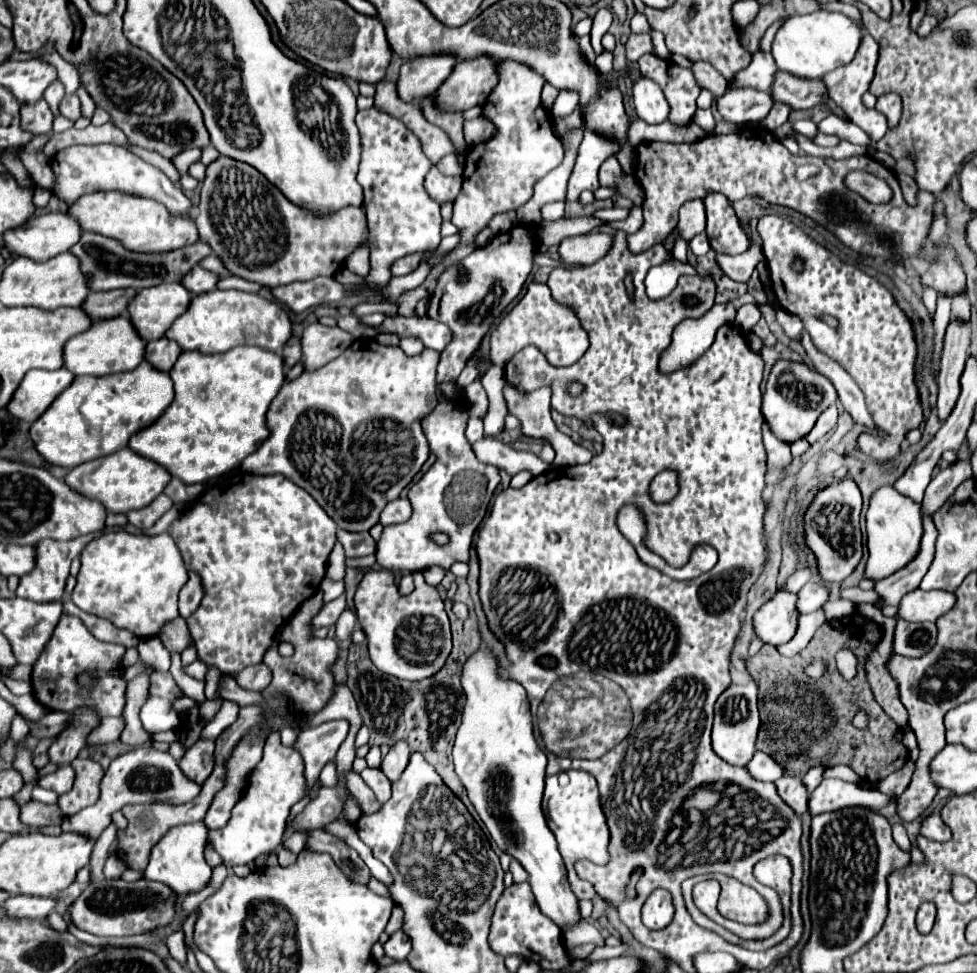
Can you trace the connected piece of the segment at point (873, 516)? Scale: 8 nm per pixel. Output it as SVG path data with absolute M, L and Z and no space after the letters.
M882 486L872 494L870 508L866 514L866 528L868 528L870 556L868 556L868 564L864 570L864 578L878 582L878 580L902 570L918 554L918 544L922 540L920 504L894 492L892 486Z

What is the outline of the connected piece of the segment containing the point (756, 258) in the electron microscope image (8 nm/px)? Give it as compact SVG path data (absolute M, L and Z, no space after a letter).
M752 240L752 248L744 254L738 256L726 256L726 254L718 254L716 262L720 264L723 272L732 280L737 282L748 282L756 264L762 260L762 248L758 246L756 240Z

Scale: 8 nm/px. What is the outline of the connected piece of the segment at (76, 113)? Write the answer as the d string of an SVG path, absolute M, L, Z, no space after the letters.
M66 94L62 104L60 104L60 112L62 116L70 118L70 120L78 120L82 116L82 110L80 110L80 98L76 94Z

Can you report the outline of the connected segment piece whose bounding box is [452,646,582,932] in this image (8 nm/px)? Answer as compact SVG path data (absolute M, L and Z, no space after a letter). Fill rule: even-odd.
M480 646L466 660L462 666L460 684L466 704L452 752L456 774L466 786L468 798L486 824L496 846L514 856L528 872L528 882L542 914L546 914L562 932L566 932L568 928L576 926L582 916L578 898L570 890L566 868L556 848L556 838L546 826L540 806L548 760L538 748L532 732L532 714L526 690L518 682L500 676L500 662L486 646ZM498 772L506 774L506 784L488 784L488 778ZM492 810L506 810L506 816L494 816Z

